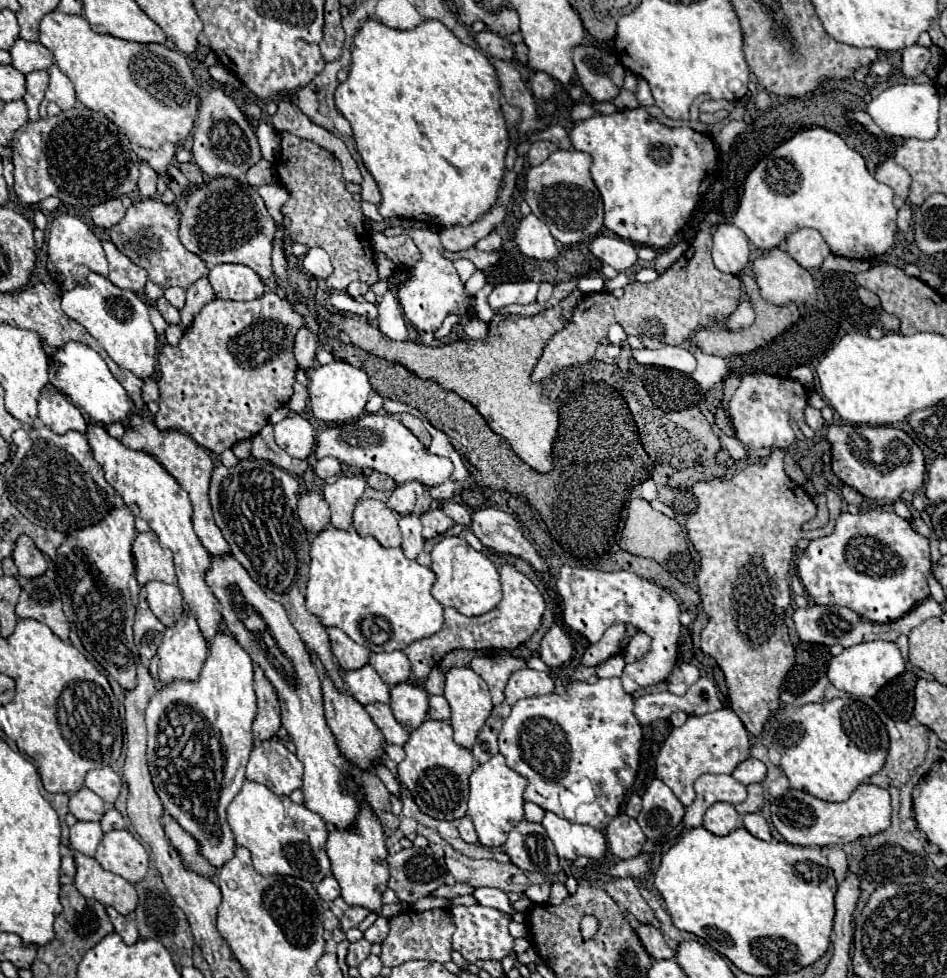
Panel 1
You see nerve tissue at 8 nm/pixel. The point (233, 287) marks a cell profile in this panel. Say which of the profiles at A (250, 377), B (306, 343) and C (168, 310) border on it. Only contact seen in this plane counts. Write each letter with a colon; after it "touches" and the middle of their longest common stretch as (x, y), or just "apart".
A: touches (242, 300)
B: apart
C: apart

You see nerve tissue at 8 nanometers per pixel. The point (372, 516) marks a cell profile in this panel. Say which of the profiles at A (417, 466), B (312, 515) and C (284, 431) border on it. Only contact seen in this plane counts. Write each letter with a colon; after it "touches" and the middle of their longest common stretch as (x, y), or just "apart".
A: apart
B: apart
C: apart

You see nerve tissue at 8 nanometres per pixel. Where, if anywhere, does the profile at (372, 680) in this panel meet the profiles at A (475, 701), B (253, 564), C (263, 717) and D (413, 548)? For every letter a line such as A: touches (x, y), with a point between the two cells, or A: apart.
A: apart
B: touches (344, 682)
C: apart
D: apart

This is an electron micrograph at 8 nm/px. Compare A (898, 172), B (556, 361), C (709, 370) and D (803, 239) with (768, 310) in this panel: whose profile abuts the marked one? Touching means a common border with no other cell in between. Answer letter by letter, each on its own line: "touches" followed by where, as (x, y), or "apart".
A: apart
B: touches (742, 286)
C: touches (710, 354)
D: apart

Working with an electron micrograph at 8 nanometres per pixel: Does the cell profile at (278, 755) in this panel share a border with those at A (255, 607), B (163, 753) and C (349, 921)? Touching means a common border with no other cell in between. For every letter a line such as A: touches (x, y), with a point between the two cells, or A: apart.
A: touches (303, 768)
B: touches (248, 759)
C: apart

